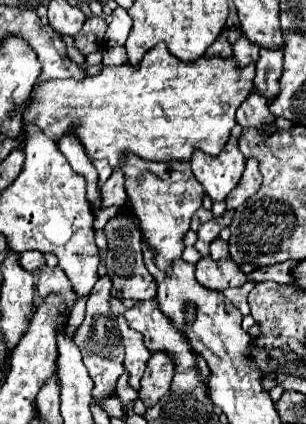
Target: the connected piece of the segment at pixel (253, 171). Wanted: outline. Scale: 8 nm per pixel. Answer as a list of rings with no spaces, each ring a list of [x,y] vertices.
[[[250,158],[250,160],[246,162],[246,170],[244,170],[238,186],[236,186],[236,188],[228,194],[228,198],[226,198],[228,210],[236,210],[240,204],[244,204],[252,194],[258,192],[260,184],[262,184],[262,176],[260,176],[260,172],[258,172],[258,164],[256,164],[254,158]]]

